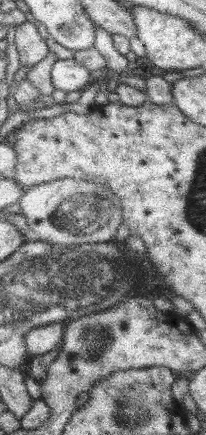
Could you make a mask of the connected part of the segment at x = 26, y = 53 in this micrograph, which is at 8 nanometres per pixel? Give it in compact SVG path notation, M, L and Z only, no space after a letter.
M26 21L16 28L16 49L20 54L21 67L28 70L42 62L49 54L44 38L38 33L35 24Z

